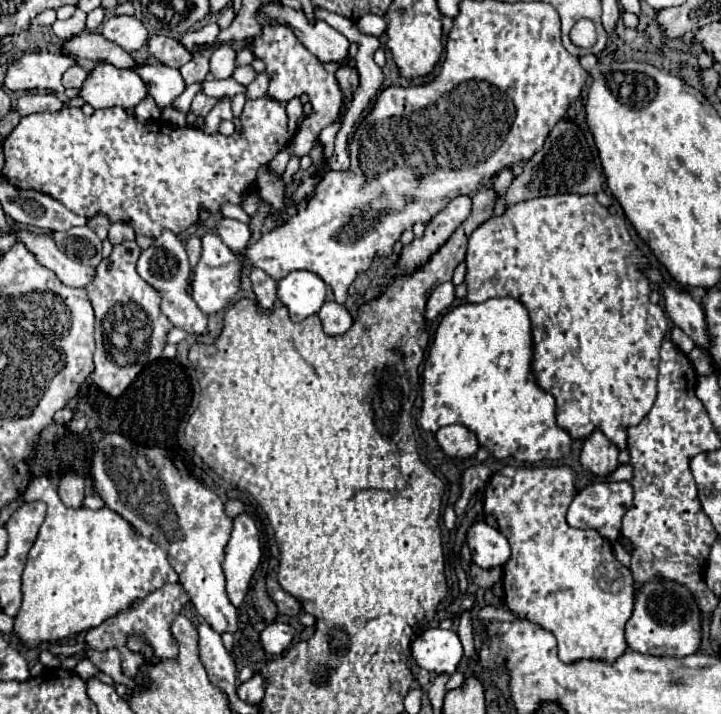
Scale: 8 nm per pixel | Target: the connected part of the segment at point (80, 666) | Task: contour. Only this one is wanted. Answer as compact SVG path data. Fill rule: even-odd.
M83 656L83 660L79 660L77 662L77 666L75 666L75 672L83 678L83 680L89 680L89 678L95 678L97 676L97 668L95 668L95 664L87 658L87 656Z

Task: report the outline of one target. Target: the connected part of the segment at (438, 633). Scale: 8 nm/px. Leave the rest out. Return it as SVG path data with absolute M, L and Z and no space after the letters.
M427 628L421 632L413 640L411 652L421 668L435 674L453 674L463 658L463 646L457 632L441 628Z

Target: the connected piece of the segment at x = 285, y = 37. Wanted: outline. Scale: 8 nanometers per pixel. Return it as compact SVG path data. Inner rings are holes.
M265 26L263 28L263 36L261 38L253 38L253 52L255 56L259 58L265 58L267 62L267 74L269 74L269 90L267 94L277 100L277 102L289 102L291 98L295 96L301 96L301 94L307 94L309 96L309 102L313 106L313 112L309 118L305 118L303 122L303 128L299 128L295 140L285 148L281 150L273 162L269 164L269 170L273 174L283 174L285 166L287 166L287 158L289 156L305 156L311 152L313 148L313 142L315 138L319 136L319 132L341 118L341 106L343 106L343 92L335 80L333 74L325 72L323 64L297 40L297 36L293 36L293 32L287 28L287 26Z

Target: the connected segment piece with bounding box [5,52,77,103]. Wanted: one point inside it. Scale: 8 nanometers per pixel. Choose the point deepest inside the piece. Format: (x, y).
(39, 70)

